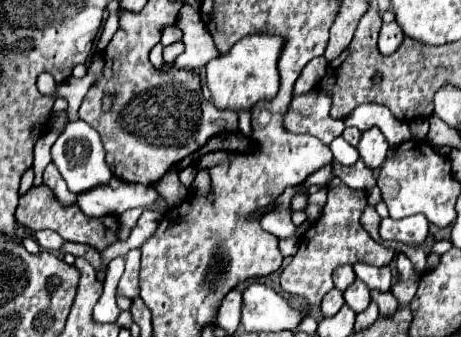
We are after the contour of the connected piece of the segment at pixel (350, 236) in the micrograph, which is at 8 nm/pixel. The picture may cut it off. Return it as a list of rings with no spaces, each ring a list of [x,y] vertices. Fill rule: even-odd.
[[[332,179],[328,183],[328,201],[324,205],[324,211],[320,219],[300,237],[298,253],[290,261],[288,267],[284,267],[280,275],[280,285],[290,295],[304,297],[310,305],[320,305],[322,297],[332,289],[332,271],[340,265],[354,265],[356,261],[368,263],[368,265],[388,265],[394,257],[394,251],[382,247],[376,243],[364,227],[358,223],[360,213],[366,207],[366,191],[350,189],[340,179]]]

